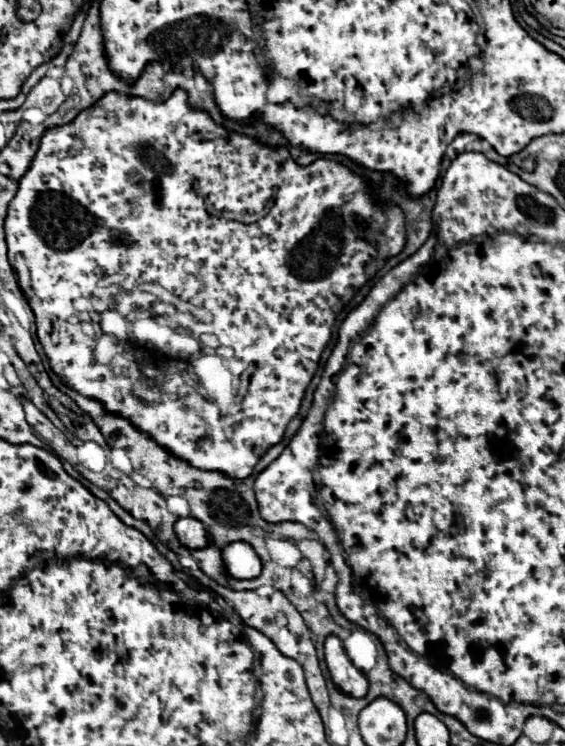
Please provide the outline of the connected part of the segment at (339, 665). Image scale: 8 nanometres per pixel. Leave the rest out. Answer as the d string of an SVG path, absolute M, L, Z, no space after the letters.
M331 635L325 641L325 661L331 673L333 683L347 695L353 695L357 699L365 697L369 691L369 681L363 675L363 671L359 671L351 659L347 659L345 647L341 643L339 637Z

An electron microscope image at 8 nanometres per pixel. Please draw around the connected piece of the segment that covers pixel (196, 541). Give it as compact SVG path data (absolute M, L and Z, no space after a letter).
M183 517L175 523L175 533L179 541L189 549L205 549L209 545L209 531L195 517Z

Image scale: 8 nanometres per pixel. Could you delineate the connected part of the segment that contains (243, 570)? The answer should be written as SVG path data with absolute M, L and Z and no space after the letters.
M235 541L223 549L227 573L235 579L255 579L261 575L261 559L249 543Z

